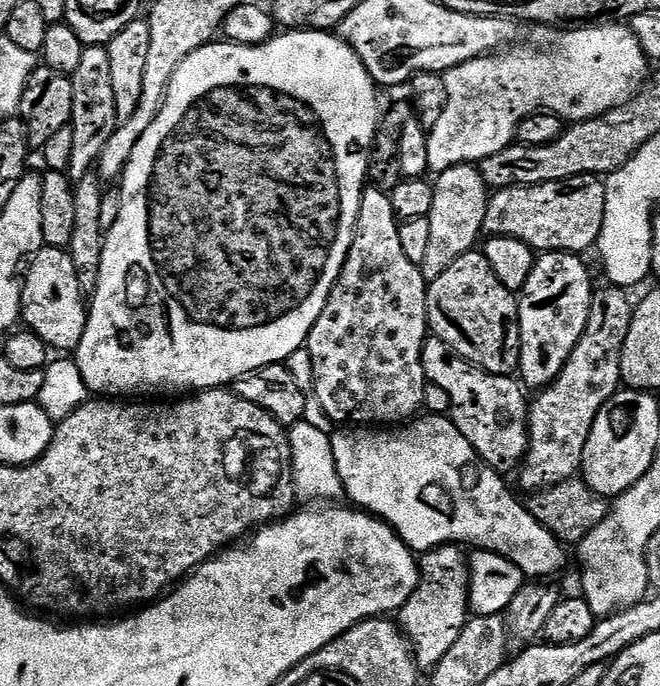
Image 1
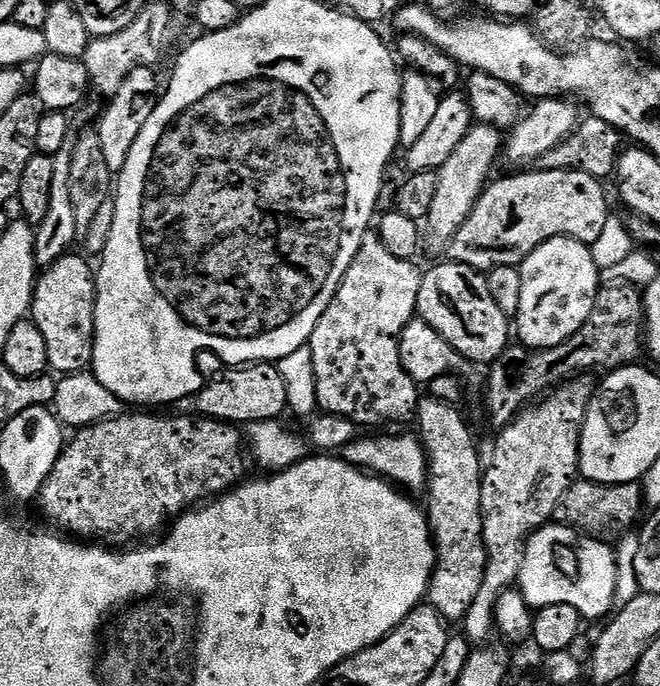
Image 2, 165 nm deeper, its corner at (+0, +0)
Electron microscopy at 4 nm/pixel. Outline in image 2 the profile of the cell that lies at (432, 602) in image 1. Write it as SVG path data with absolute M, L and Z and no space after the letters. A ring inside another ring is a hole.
M427 394L421 395L416 405L414 424L420 427L418 439L426 453L426 472L430 479L426 484L428 492L427 517L436 545L436 565L432 571L432 580L428 583L427 603L438 610L449 622L463 621L464 615L474 606L474 597L478 594L478 586L482 586L482 578L486 574L486 546L482 530L482 456L476 449L476 440L464 421L461 409L455 404L440 402L438 398Z

